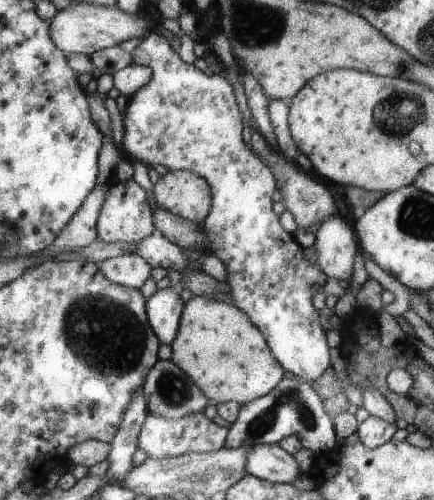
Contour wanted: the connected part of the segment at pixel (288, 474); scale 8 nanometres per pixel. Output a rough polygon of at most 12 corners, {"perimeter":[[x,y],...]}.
{"perimeter":[[278,443],[254,445],[247,471],[276,484],[302,474]]}

